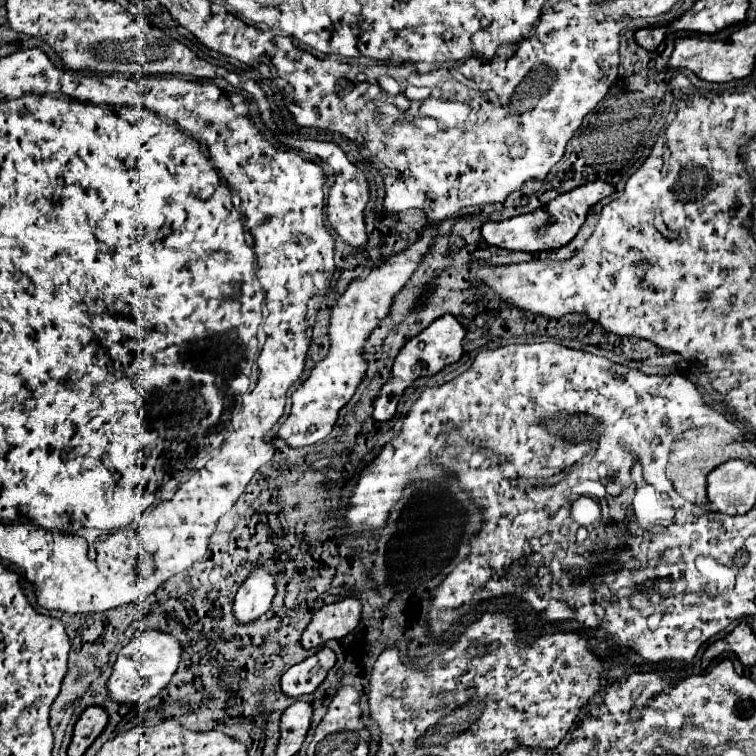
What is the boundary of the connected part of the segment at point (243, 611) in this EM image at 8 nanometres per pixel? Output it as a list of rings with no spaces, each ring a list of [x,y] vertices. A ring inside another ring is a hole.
[[[263,566],[253,568],[249,578],[241,584],[235,604],[233,604],[233,614],[237,622],[247,624],[251,620],[257,620],[261,614],[265,614],[271,608],[271,600],[275,596],[275,580],[269,570]]]

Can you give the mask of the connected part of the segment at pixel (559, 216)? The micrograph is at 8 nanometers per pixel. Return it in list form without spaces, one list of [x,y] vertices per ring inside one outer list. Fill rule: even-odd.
[[[603,180],[589,182],[589,184],[583,184],[575,190],[571,190],[571,192],[557,196],[547,206],[541,206],[535,212],[521,214],[511,220],[505,220],[505,222],[487,222],[487,224],[483,224],[481,234],[489,244],[505,248],[505,250],[541,252],[541,250],[561,248],[561,246],[567,246],[575,238],[575,234],[579,232],[581,224],[585,222],[585,216],[591,210],[591,206],[595,206],[601,198],[611,196],[613,192],[615,192],[615,186],[611,186]]]

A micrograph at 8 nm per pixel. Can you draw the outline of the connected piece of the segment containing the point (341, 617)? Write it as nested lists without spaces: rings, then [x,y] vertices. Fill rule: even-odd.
[[[343,598],[327,604],[315,612],[311,624],[303,632],[303,648],[319,648],[327,640],[343,638],[355,630],[361,620],[361,602],[357,598]]]

